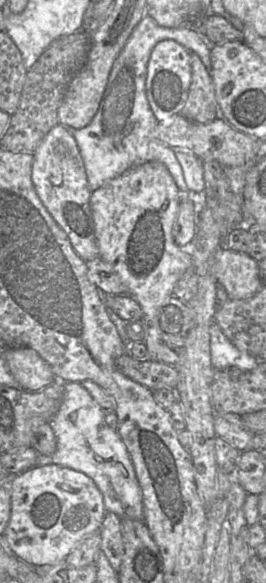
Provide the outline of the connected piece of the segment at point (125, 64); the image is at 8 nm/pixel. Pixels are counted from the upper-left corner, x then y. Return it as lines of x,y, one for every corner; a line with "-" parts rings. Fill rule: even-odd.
143,16
113,63
98,110
90,124
82,129
63,125
78,145
92,192
132,167
151,161
163,163
179,188
168,158
161,151
166,145
152,137
157,120
149,106
145,90
151,52
154,46
163,40
176,41
198,55
206,68
209,71
211,69
210,43
203,40
193,27
166,28
160,26
151,16

